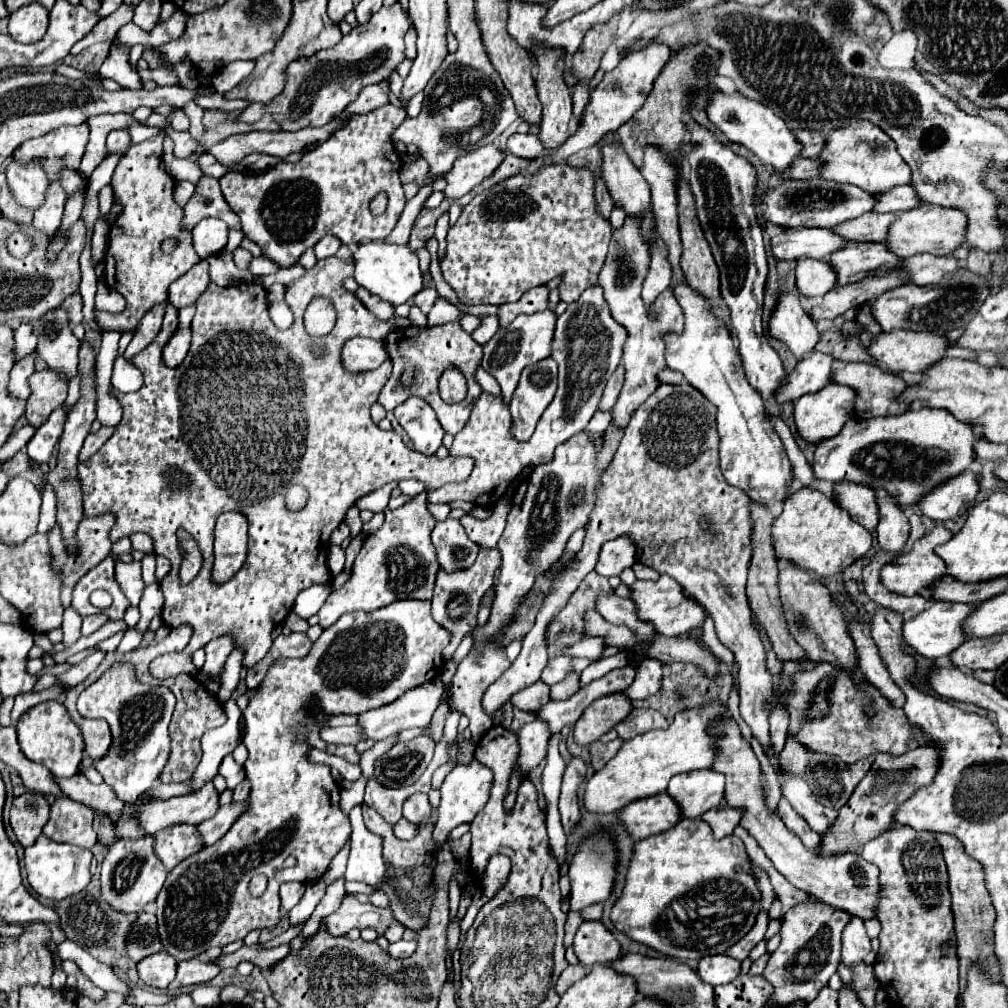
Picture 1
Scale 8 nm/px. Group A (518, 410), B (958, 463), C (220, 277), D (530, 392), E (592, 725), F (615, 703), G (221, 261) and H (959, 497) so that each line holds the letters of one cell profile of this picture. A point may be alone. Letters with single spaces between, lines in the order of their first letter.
A D
B
C G
E F
H

